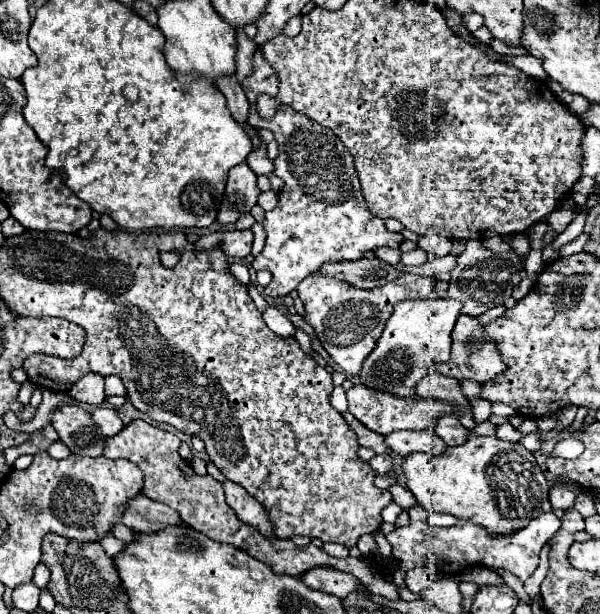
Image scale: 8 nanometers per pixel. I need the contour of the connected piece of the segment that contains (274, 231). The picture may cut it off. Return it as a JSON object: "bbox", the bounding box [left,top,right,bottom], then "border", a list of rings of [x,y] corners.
{"bbox":[241,49,403,295],"border":[[[255,49],[253,71],[241,85],[250,105],[247,123],[253,129],[273,131],[279,145],[275,175],[285,181],[277,207],[265,213],[263,219],[263,227],[267,231],[265,247],[251,263],[255,271],[265,269],[273,275],[271,283],[265,287],[265,295],[289,295],[299,285],[299,281],[303,281],[307,275],[313,275],[315,269],[327,261],[355,261],[357,257],[363,257],[363,253],[377,247],[399,249],[403,235],[387,231],[383,219],[367,211],[353,157],[331,129],[315,123],[287,105],[281,105],[275,117],[269,121],[263,121],[259,115],[255,115],[257,95],[265,93],[275,97],[279,85],[277,71],[267,65],[261,49]]]}

